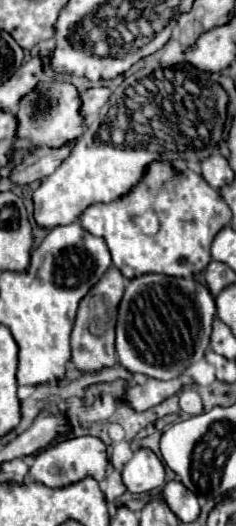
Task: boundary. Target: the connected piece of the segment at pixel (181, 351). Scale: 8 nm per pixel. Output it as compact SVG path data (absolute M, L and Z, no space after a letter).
M144 274L132 278L124 290L116 322L118 362L132 374L172 380L190 364L204 358L216 316L214 298L206 286L188 278Z

